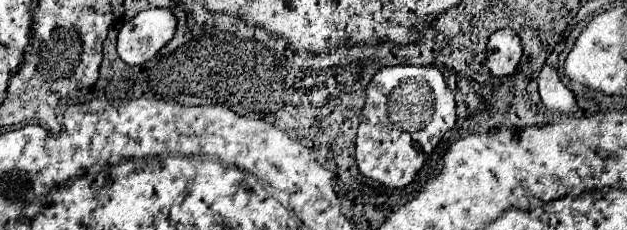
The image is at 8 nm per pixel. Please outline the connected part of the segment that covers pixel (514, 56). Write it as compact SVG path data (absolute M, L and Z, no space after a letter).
M499 29L489 37L487 43L487 67L493 75L511 75L523 55L521 39L513 29Z

